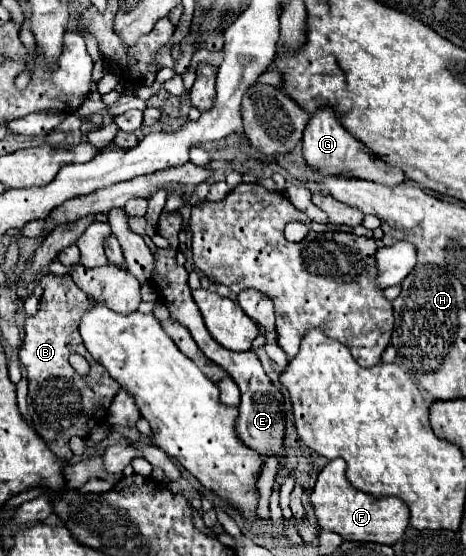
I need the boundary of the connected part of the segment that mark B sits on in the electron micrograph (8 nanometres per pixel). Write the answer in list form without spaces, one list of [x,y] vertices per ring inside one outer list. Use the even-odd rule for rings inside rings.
[[[46,273],[40,277],[40,287],[44,289],[44,295],[40,299],[40,305],[38,305],[38,313],[34,317],[28,317],[24,321],[24,343],[20,347],[20,363],[24,365],[26,369],[26,375],[28,375],[28,413],[32,417],[32,423],[34,423],[34,429],[38,431],[38,435],[46,441],[46,445],[64,461],[68,461],[72,457],[72,451],[68,447],[68,441],[70,437],[78,435],[78,437],[88,437],[90,429],[94,429],[106,415],[108,415],[108,407],[112,403],[112,399],[116,397],[116,393],[120,391],[120,385],[106,373],[106,369],[102,369],[102,365],[98,363],[96,367],[96,361],[90,357],[90,353],[86,351],[82,339],[80,339],[80,333],[78,333],[78,323],[80,323],[80,317],[82,313],[86,311],[88,307],[88,295],[78,289],[78,285],[70,279],[70,275],[54,275],[54,273]],[[72,353],[80,353],[82,357],[88,359],[92,371],[82,377],[78,375],[70,363],[68,363],[68,357]]]

